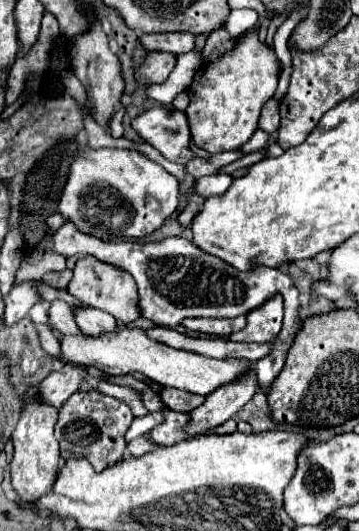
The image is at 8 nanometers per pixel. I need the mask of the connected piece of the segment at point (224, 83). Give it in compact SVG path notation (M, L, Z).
M257 33L245 37L231 53L223 55L215 63L203 65L187 91L191 99L187 117L195 145L209 153L235 151L245 145L257 131L263 103L271 99L277 89L277 71L275 51L261 43Z

